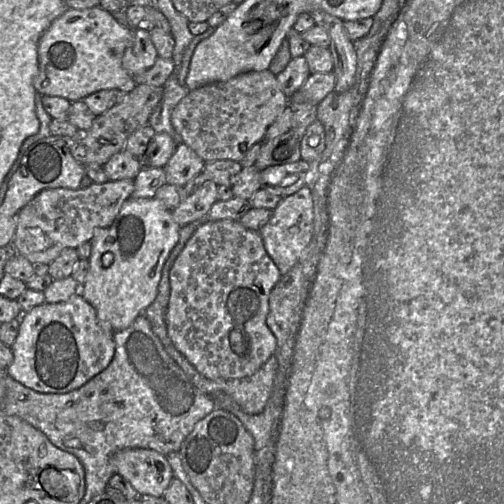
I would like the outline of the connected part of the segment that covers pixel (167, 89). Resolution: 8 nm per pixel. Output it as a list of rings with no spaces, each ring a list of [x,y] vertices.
[[[210,28],[200,34],[193,37],[191,43],[186,48],[183,58],[182,65],[178,75],[178,80],[175,77],[174,70],[170,77],[167,79],[163,86],[163,96],[158,105],[159,116],[160,116],[160,129],[161,132],[165,132],[170,135],[174,141],[178,143],[181,142],[179,134],[175,131],[171,123],[171,112],[173,108],[178,104],[178,102],[183,99],[190,91],[185,84],[185,80],[189,71],[189,66],[191,62],[192,55],[196,46],[203,40],[209,38],[211,33],[214,33],[216,28]]]

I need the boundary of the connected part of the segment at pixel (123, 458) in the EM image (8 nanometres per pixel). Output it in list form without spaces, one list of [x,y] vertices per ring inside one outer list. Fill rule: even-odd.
[[[122,449],[113,457],[113,468],[115,474],[119,474],[128,480],[141,496],[163,497],[165,490],[174,478],[166,456],[153,449]]]

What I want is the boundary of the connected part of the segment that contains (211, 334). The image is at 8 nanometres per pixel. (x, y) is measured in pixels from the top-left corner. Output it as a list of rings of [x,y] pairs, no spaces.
[[[211,220],[200,225],[189,238],[170,270],[170,298],[165,315],[168,335],[187,360],[205,377],[214,381],[241,379],[254,374],[272,356],[277,347],[276,338],[266,323],[269,313],[269,295],[281,273],[267,253],[259,231],[245,228],[238,220]]]

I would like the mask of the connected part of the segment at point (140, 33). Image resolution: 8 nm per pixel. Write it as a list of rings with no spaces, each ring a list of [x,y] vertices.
[[[136,28],[133,32],[132,44],[123,55],[124,69],[132,77],[135,77],[151,68],[157,58],[157,50],[151,40],[150,31]]]

